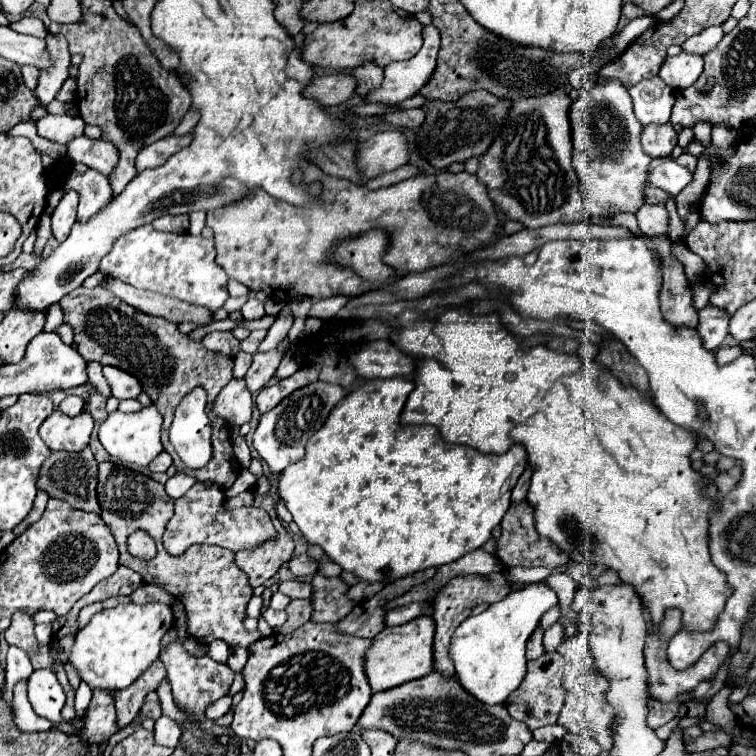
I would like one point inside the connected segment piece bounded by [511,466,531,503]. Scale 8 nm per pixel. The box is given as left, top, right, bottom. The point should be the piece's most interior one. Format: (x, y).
(519, 492)

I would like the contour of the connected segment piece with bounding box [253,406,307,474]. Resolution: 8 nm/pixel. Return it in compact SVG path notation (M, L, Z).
M281 406L265 412L261 416L261 422L259 422L255 434L253 434L253 446L259 452L259 456L265 460L265 464L269 466L271 474L279 474L283 468L287 468L287 464L293 464L293 462L301 460L303 454L305 454L303 446L305 446L307 438L301 438L293 446L283 444L277 438L275 426L277 426L277 420L279 420L281 412L283 412Z

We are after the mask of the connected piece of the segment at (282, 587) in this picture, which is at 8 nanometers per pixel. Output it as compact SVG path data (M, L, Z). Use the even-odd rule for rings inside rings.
M289 580L289 582L281 582L279 584L279 592L291 596L291 598L305 598L309 600L313 596L313 586L307 582L299 582L299 580Z

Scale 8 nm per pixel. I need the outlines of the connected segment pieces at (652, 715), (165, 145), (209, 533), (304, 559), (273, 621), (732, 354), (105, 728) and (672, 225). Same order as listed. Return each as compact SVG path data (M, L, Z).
M651 696L647 698L647 708L649 708L649 714L647 714L647 726L653 728L653 730L657 730L659 726L663 726L663 724L667 724L671 718L675 718L673 706L663 704L663 702L659 702L659 700L651 698Z
M185 134L185 136L165 136L149 146L145 146L139 154L137 154L137 172L143 172L147 168L155 168L167 162L169 156L177 154L179 150L183 150L187 144L191 144L193 136Z
M195 482L185 496L175 500L175 516L169 520L167 530L163 534L163 546L171 556L181 556L193 544L213 544L219 548L227 548L231 552L239 550L253 550L267 540L277 538L277 530L269 514L261 508L237 508L225 510L223 508L223 490L217 484L209 482Z
M301 554L301 556L295 556L291 562L289 562L289 572L293 576L313 576L315 572L319 570L319 562L309 558L309 554Z
M265 610L263 612L263 616L265 616L265 620L267 620L267 624L271 626L271 628L279 628L279 626L283 626L285 624L285 620L287 620L287 612L285 610Z
M739 346L720 348L716 352L716 362L718 365L726 365L742 355L742 350Z
M93 692L89 712L85 716L85 730L81 732L81 738L91 744L101 744L103 740L111 738L111 734L117 732L115 724L115 704L113 696L109 692Z
M668 199L665 203L666 210L669 214L669 226L668 226L668 236L669 238L675 242L685 245L682 243L685 240L686 232L684 228L684 223L680 219L675 202L673 199Z

